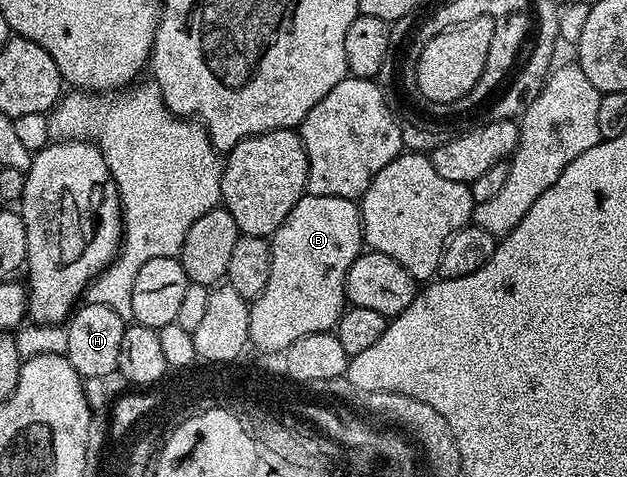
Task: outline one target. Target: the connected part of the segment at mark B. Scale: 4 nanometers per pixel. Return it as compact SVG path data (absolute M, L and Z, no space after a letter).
M307 193L300 201L296 201L296 205L292 205L292 213L284 217L280 229L276 229L270 239L272 269L268 273L268 285L264 285L258 298L250 303L250 343L253 350L285 353L291 345L300 341L300 337L321 331L333 332L348 306L348 269L352 269L352 261L356 261L363 250L362 212L355 200Z

